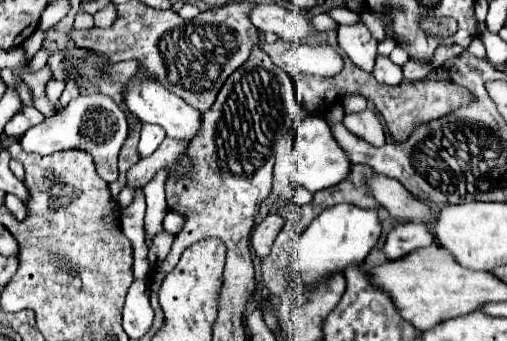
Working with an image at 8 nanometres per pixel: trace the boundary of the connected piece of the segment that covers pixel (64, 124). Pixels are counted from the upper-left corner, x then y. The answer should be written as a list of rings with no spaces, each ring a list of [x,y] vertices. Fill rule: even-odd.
[[[84,92],[72,102],[68,102],[66,108],[56,108],[56,112],[52,116],[46,116],[42,124],[26,130],[20,140],[20,146],[26,152],[38,154],[54,154],[60,150],[86,150],[94,158],[98,176],[102,176],[108,184],[112,184],[118,180],[118,152],[126,136],[128,126],[122,108],[106,94]]]

